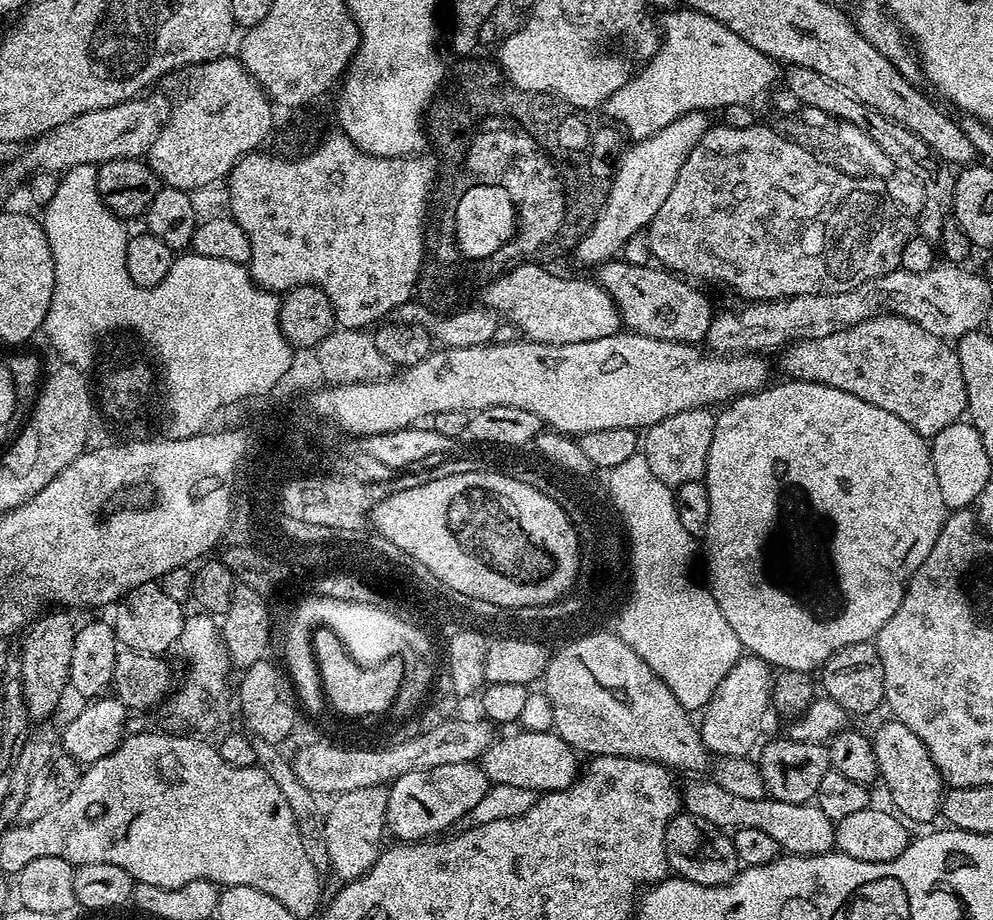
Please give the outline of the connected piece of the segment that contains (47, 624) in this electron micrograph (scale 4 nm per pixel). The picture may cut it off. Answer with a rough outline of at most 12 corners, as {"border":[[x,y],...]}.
{"border":[[68,610],[31,621],[19,654],[23,711],[48,722],[70,685]]}

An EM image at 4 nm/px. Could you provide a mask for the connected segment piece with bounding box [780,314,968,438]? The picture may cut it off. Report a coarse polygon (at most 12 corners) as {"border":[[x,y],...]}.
{"border":[[869,315],[780,356],[934,437],[968,410],[958,354]]}

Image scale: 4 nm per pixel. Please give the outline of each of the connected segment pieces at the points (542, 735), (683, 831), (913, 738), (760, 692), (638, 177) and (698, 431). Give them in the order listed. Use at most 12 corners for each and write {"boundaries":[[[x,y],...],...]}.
{"boundaries":[[[520,730],[480,764],[493,783],[545,793],[580,770],[559,733]],[[687,814],[664,835],[669,869],[726,886],[740,859],[727,831]],[[890,718],[871,735],[907,820],[938,816],[944,783],[925,744]],[[741,655],[698,724],[709,753],[744,758],[770,712],[773,669]],[[709,115],[621,153],[582,263],[615,259],[651,225]],[[682,410],[643,433],[654,478],[704,479],[716,425]]]}

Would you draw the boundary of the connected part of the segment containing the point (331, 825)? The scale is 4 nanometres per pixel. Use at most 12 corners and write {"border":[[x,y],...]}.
{"border":[[385,785],[339,793],[324,815],[332,872],[356,880],[386,832]]}

